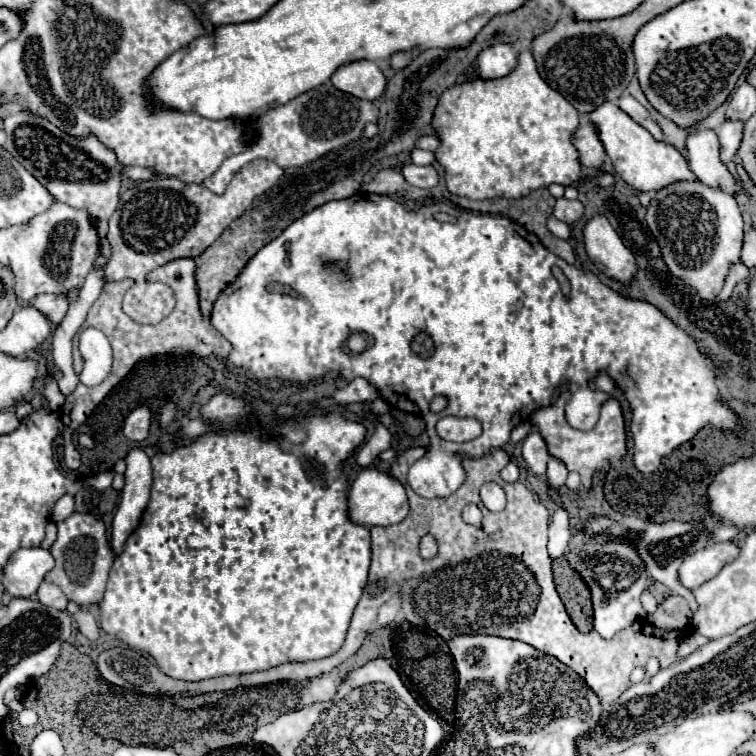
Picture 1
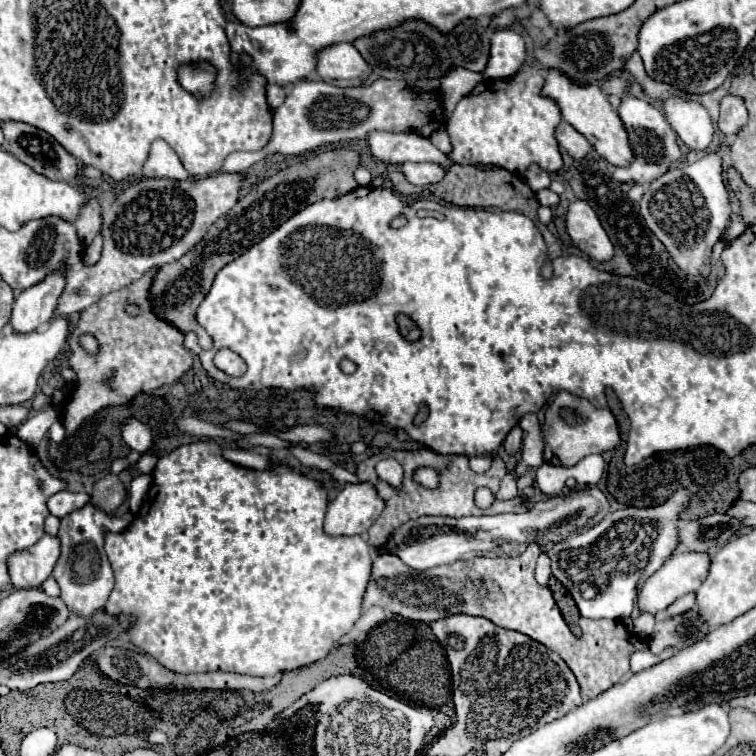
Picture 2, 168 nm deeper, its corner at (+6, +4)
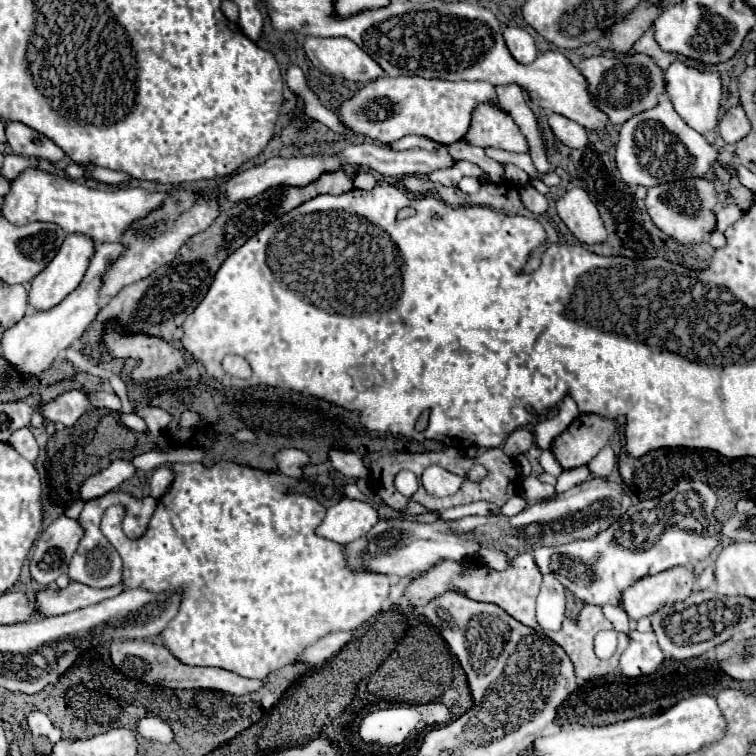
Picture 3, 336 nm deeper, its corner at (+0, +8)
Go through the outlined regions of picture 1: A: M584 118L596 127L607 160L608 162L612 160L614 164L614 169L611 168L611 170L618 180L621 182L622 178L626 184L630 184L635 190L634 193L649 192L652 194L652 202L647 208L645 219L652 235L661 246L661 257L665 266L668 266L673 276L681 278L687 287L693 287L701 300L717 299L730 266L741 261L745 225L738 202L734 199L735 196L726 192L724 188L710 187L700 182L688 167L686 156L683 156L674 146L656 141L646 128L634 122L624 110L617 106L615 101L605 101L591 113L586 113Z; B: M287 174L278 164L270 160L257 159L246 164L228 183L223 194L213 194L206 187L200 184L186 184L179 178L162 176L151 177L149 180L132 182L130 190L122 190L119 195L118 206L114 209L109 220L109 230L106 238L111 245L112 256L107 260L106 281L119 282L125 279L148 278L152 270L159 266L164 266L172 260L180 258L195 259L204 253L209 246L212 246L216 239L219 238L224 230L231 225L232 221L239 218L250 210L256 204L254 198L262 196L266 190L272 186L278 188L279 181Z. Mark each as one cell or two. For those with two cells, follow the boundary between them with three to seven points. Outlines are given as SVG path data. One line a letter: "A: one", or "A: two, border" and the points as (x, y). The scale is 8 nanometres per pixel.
A: two, border (696, 179), (673, 181), (652, 194)
B: one

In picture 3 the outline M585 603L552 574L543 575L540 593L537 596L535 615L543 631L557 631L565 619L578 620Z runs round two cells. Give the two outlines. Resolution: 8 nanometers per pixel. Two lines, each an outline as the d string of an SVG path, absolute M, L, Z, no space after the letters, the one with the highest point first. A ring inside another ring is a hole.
M552 574L543 575L540 593L537 596L535 615L543 631L557 631L565 621L564 585Z
M565 592L565 617L571 620L578 620L578 617L585 603L577 598L573 592Z

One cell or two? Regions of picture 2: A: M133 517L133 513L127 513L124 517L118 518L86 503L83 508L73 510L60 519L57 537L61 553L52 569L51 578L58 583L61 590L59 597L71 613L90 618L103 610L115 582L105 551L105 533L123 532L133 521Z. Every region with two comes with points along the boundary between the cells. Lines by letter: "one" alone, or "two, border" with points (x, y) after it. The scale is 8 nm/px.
A: one

